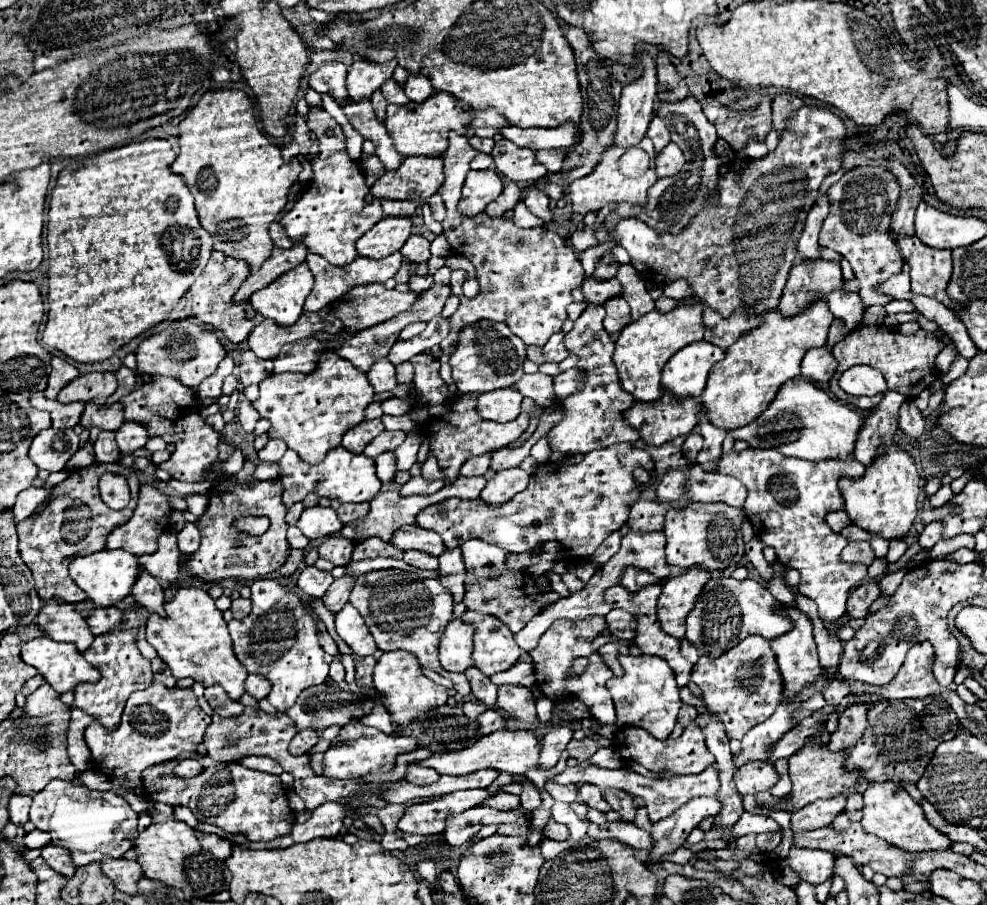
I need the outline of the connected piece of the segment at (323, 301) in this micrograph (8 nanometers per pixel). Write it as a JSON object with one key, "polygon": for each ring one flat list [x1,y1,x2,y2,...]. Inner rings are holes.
{"polygon":[[400,252,396,254,390,254,388,258,384,260,370,260,370,258,358,258,354,260,352,264,344,266,344,268,338,268,338,266,332,266,330,262,326,262,322,256,316,256,316,254,308,254,306,258,306,264,310,266,312,274,314,274,314,288,310,292,310,296,306,298,306,304,304,304,304,312,320,312,324,306,328,306,330,302,338,300,340,296,344,296,350,288,354,286,362,286,362,284,374,284,374,282,386,282,388,278,392,278,400,264,402,264,402,256]]}

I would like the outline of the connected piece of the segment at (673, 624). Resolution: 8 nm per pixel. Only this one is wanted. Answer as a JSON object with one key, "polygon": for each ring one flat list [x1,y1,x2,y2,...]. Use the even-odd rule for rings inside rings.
{"polygon":[[690,568,686,574,666,580,662,586,662,594,658,598,658,620,662,630,678,640,686,634,686,616,690,608,698,602,706,580,710,580,710,572,702,568]]}

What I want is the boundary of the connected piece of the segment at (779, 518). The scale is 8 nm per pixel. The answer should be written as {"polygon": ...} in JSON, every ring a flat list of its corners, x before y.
{"polygon":[[746,448,722,454,718,472,738,478,748,488,744,512,752,522,756,536,776,550,776,558,782,566,800,572,800,592,818,604,820,616,826,620,842,618,850,590,866,580,868,574,864,566,840,562,840,552,848,540,842,534,834,534,824,518,828,512,844,508,838,480,842,476,858,478,866,468,862,468,858,460,808,462,782,456,774,450]]}

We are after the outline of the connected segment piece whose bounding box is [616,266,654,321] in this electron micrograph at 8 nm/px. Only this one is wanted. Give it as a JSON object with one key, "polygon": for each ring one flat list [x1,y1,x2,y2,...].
{"polygon":[[620,266,618,276,616,276,622,284,624,284,624,298,632,308,632,320,636,321,640,316,648,314,650,310,654,310,654,300,650,298,644,280,638,276,638,272,634,270,634,266]]}

